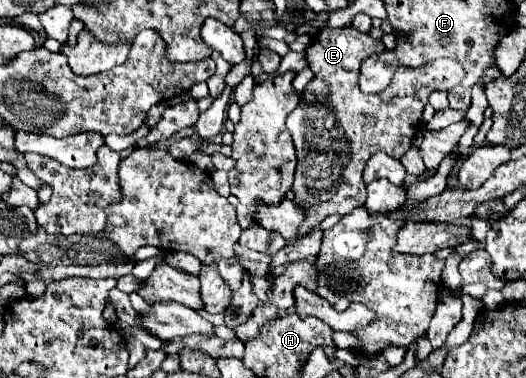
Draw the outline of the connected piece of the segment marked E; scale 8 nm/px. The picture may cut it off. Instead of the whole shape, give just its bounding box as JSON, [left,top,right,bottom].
[286,25,464,235]

